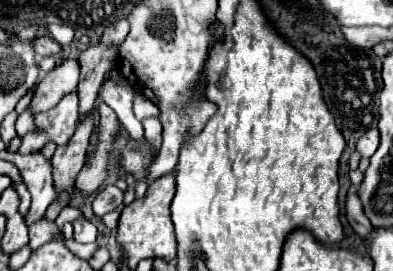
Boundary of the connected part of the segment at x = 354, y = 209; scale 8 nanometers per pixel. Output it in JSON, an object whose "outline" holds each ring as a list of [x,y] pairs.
{"outline":[[[351,186],[351,188],[349,188],[349,194],[347,194],[347,220],[349,220],[351,228],[353,228],[363,240],[373,232],[371,222],[369,222],[367,216],[363,214],[363,206],[361,206],[361,202],[359,202],[357,188],[355,188],[355,186]]]}

